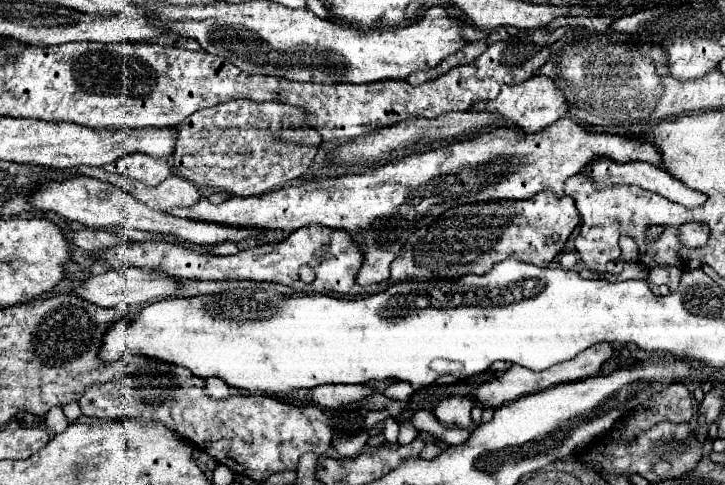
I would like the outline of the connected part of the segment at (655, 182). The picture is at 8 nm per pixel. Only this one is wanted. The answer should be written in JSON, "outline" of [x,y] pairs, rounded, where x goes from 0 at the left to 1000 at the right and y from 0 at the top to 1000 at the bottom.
{"outline":[[[823,326],[823,334],[818,334],[818,342],[812,342],[812,351],[804,351],[801,359],[807,359],[810,367],[818,367],[818,379],[823,384],[823,392],[851,384],[851,379],[873,379],[873,384],[906,396],[906,400],[912,400],[912,404],[917,404],[934,421],[942,421],[948,429],[967,425],[975,412],[972,400],[967,400],[961,392],[950,392],[945,379],[939,379],[937,371],[923,363],[917,351],[912,351],[901,338],[892,338],[892,334],[862,334],[862,338],[857,338],[857,334],[840,334],[840,326]]]}

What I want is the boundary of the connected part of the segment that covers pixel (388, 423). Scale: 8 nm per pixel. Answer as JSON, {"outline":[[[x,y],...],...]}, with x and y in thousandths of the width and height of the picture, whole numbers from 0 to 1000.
{"outline":[[[534,862],[531,870],[531,882],[528,882],[528,899],[531,899],[531,907],[537,911],[537,915],[548,915],[548,870],[542,866],[542,862]]]}

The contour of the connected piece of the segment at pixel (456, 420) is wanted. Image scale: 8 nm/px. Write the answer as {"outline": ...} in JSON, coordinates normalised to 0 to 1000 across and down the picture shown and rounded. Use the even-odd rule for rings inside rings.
{"outline":[[[619,816],[600,841],[600,858],[614,878],[633,878],[633,882],[657,882],[650,864],[652,825],[647,816]]]}

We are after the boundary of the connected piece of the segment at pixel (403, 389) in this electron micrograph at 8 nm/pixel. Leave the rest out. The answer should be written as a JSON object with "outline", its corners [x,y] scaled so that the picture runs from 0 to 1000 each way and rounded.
{"outline":[[[545,788],[542,796],[531,800],[526,812],[531,812],[534,821],[545,821],[545,825],[561,829],[567,821],[567,812],[570,812],[570,800],[564,800],[559,788]]]}

